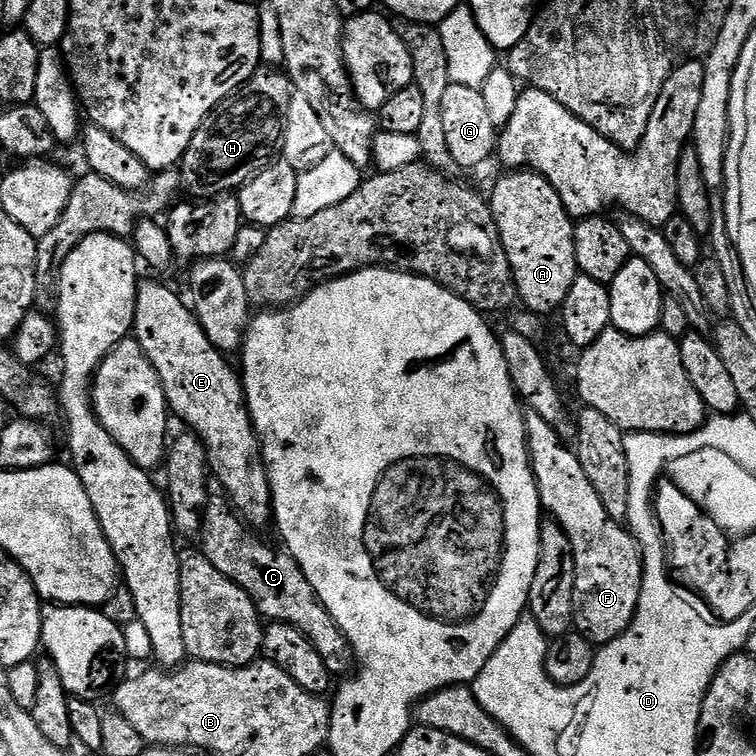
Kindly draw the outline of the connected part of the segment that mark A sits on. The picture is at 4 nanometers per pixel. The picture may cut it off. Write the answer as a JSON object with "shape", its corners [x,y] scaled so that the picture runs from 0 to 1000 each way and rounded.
{"shape":[[[677,225],[667,231],[672,233],[652,246],[648,269],[669,341],[675,341],[683,390],[700,413],[734,414],[745,407],[749,389],[754,389],[754,378],[759,378],[765,364],[758,287],[743,272],[743,262],[738,262],[733,246],[710,228]]]}

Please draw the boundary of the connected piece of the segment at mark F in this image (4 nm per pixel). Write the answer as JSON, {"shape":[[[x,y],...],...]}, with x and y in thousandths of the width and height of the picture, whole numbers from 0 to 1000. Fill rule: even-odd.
{"shape":[[[694,544],[693,562],[696,563],[696,585],[698,586],[698,610],[704,612],[704,626],[709,628],[709,647],[714,655],[716,673],[749,701],[749,706],[754,712],[754,722],[759,728],[759,817],[757,823],[761,835],[769,836],[786,854],[798,854],[823,840],[836,827],[836,819],[841,816],[844,791],[852,763],[852,737],[847,734],[847,722],[835,702],[821,689],[807,685],[807,680],[802,680],[802,669],[796,669],[796,659],[791,659],[780,632],[775,632],[775,622],[770,622],[770,611],[763,606],[761,597],[741,578],[738,569],[733,569],[733,563],[728,563],[728,558],[722,558],[722,553],[717,553],[717,548],[710,545]]]}

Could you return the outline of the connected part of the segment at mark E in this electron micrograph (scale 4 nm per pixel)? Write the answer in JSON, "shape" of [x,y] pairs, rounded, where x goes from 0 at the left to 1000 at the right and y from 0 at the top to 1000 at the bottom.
{"shape":[[[196,370],[180,382],[180,427],[177,447],[188,458],[193,474],[204,484],[214,505],[217,525],[226,549],[245,556],[247,565],[258,571],[259,578],[272,590],[275,618],[292,647],[300,651],[303,661],[313,677],[335,700],[349,701],[361,687],[360,649],[354,636],[354,619],[344,598],[344,582],[339,578],[339,566],[333,550],[328,546],[328,529],[323,525],[323,505],[316,491],[302,483],[303,472],[291,466],[272,447],[267,431],[259,423],[259,415],[247,401],[243,402],[217,376],[205,376]]]}

